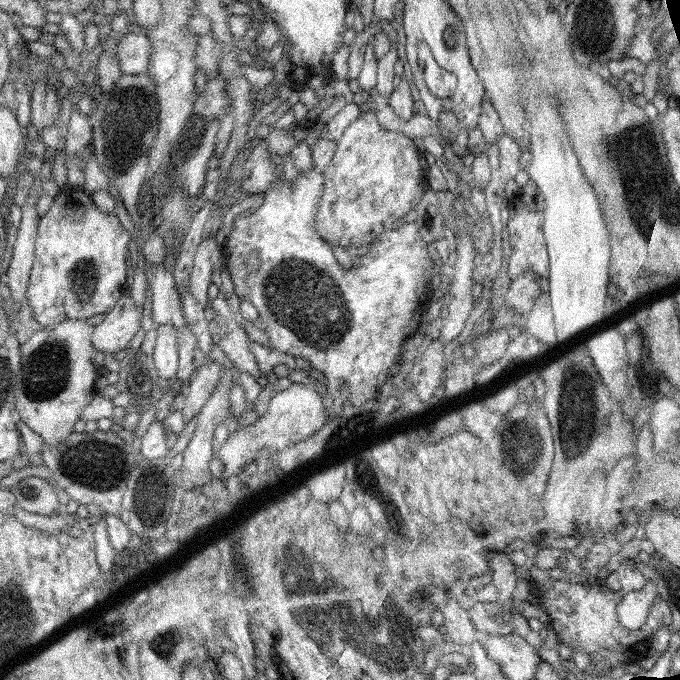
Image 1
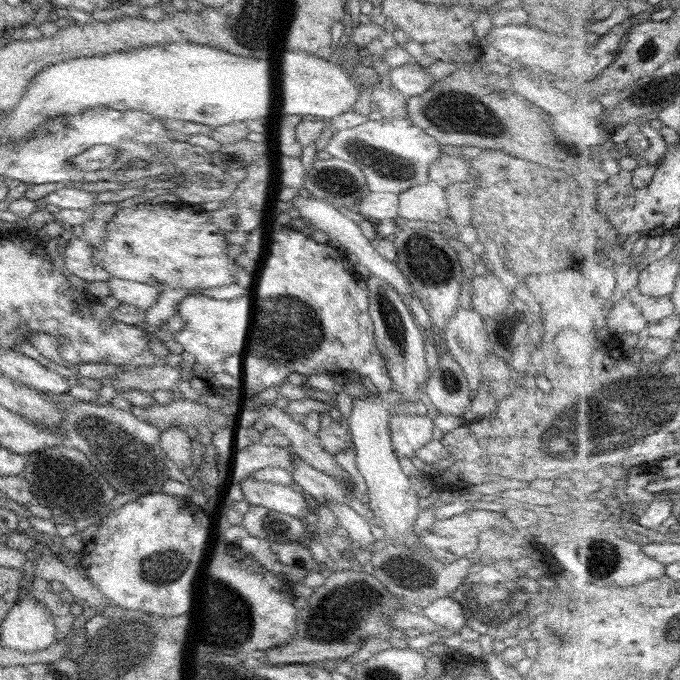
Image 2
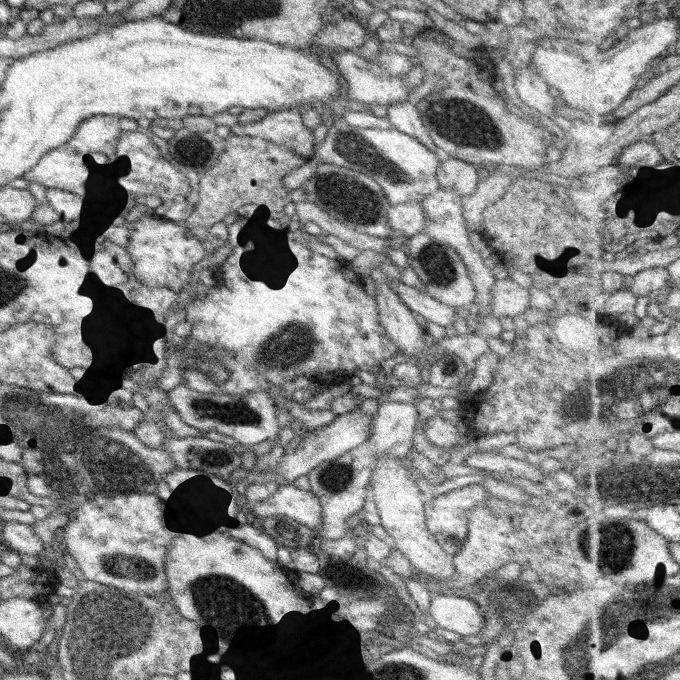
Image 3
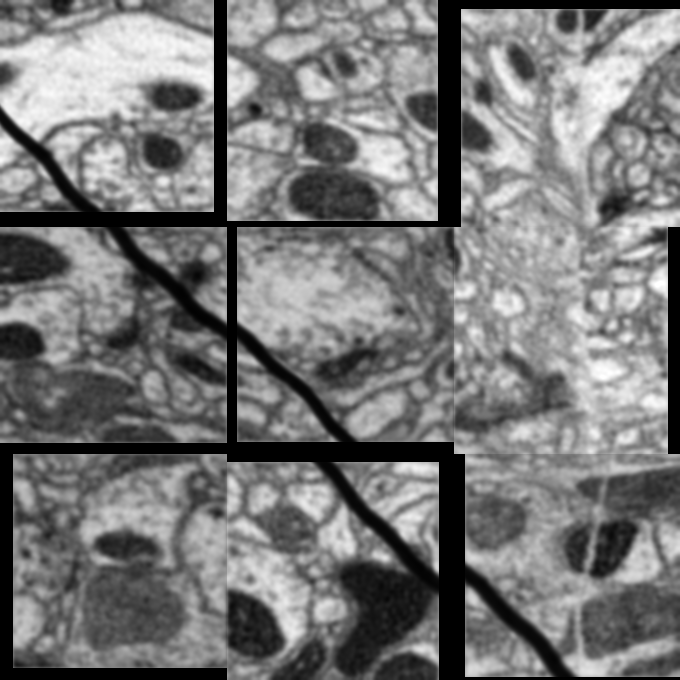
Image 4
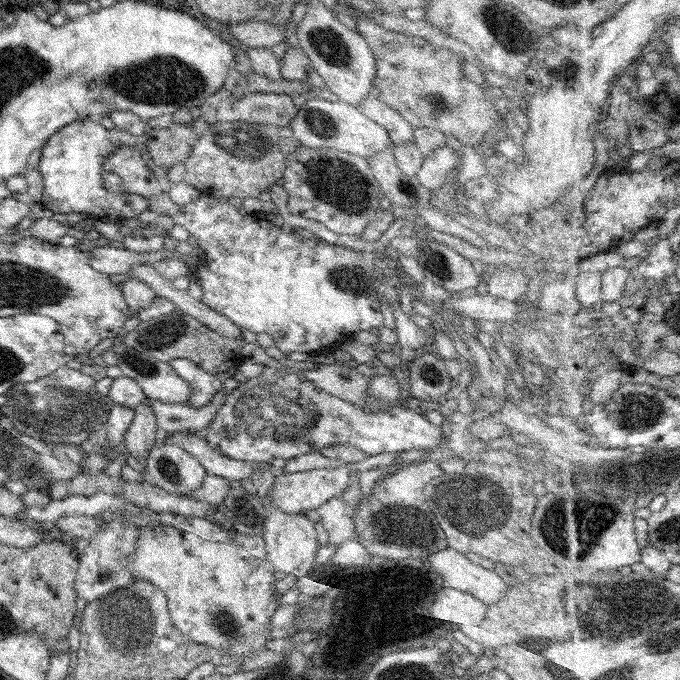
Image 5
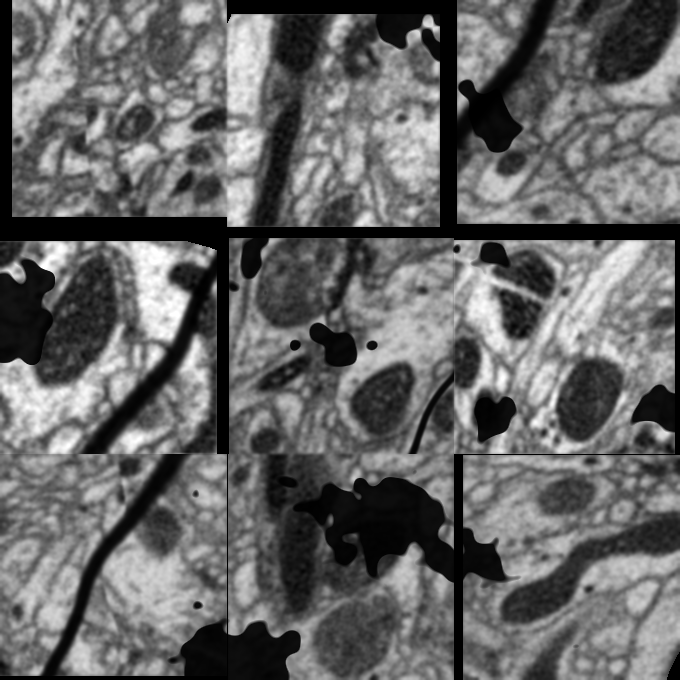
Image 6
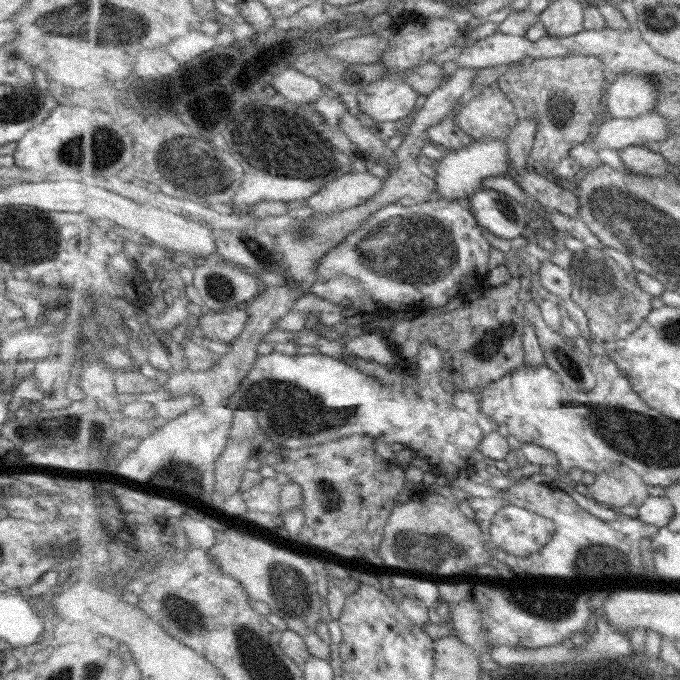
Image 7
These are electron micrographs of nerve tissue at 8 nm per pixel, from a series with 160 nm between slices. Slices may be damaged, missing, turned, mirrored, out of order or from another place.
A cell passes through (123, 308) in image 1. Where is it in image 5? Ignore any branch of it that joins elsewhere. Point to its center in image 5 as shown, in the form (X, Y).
(171, 469)

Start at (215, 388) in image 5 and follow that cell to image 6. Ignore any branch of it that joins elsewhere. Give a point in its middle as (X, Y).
(132, 163)

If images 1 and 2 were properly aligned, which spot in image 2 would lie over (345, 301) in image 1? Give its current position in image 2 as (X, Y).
(276, 296)

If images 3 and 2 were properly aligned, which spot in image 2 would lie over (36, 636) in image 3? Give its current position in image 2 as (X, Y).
(40, 654)

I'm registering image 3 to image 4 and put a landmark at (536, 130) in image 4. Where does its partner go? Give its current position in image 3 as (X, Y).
(538, 115)

